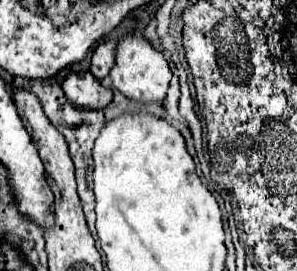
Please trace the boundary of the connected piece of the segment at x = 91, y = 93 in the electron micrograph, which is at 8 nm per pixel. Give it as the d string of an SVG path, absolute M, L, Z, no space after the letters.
M90 72L68 74L62 82L62 90L68 102L82 110L102 110L112 102L112 90L102 86Z

